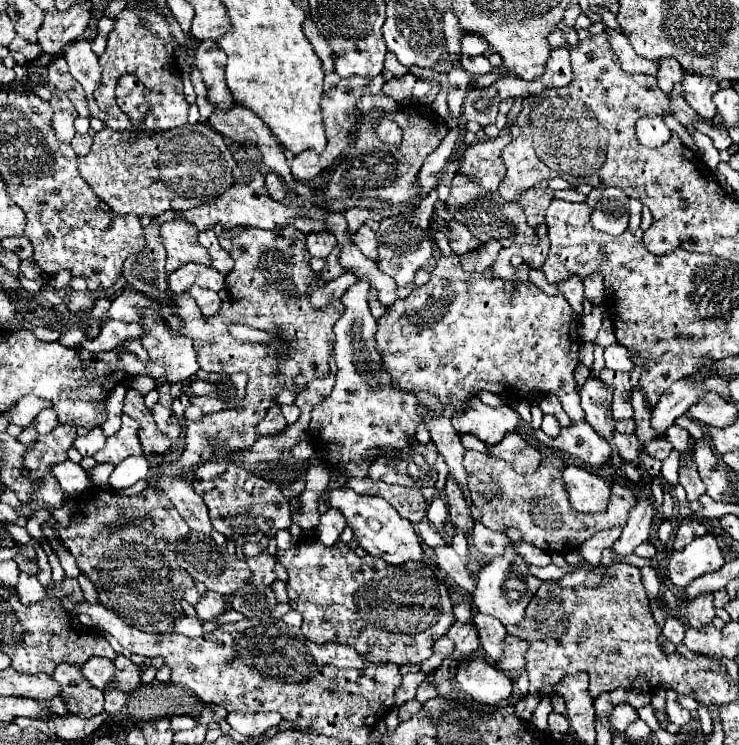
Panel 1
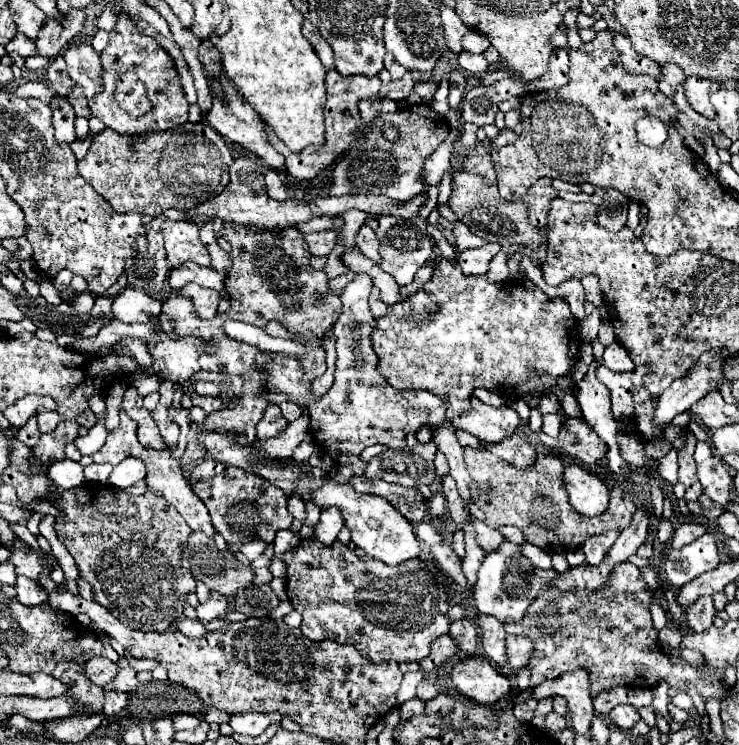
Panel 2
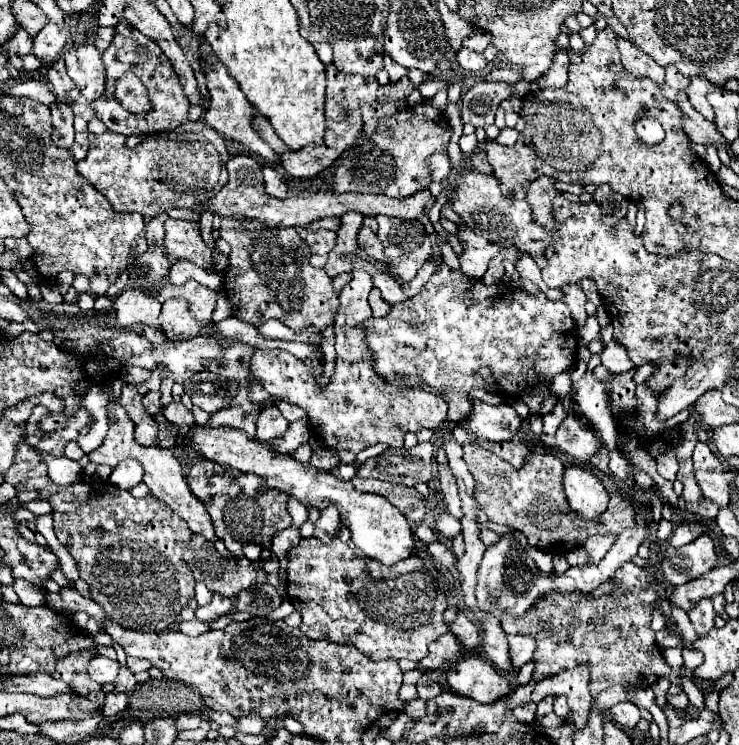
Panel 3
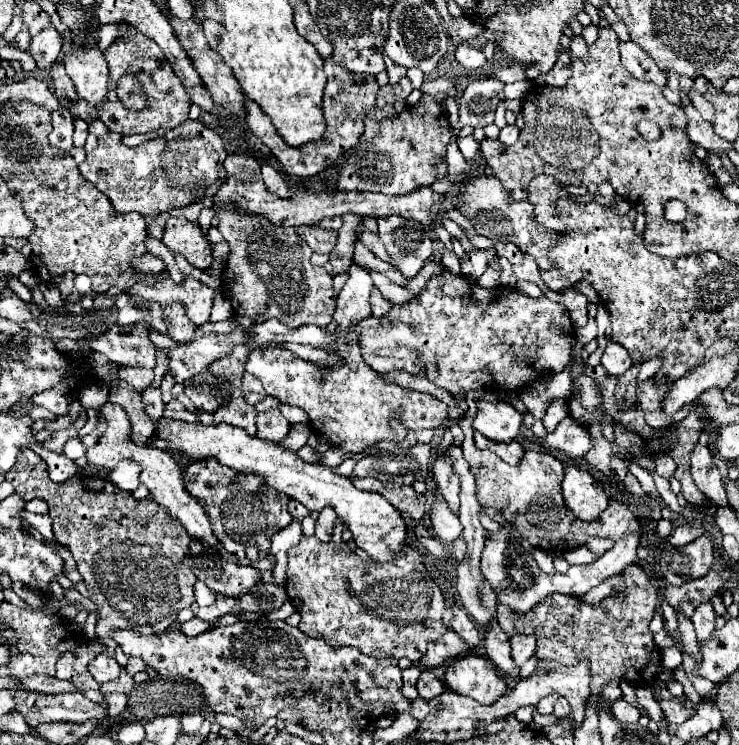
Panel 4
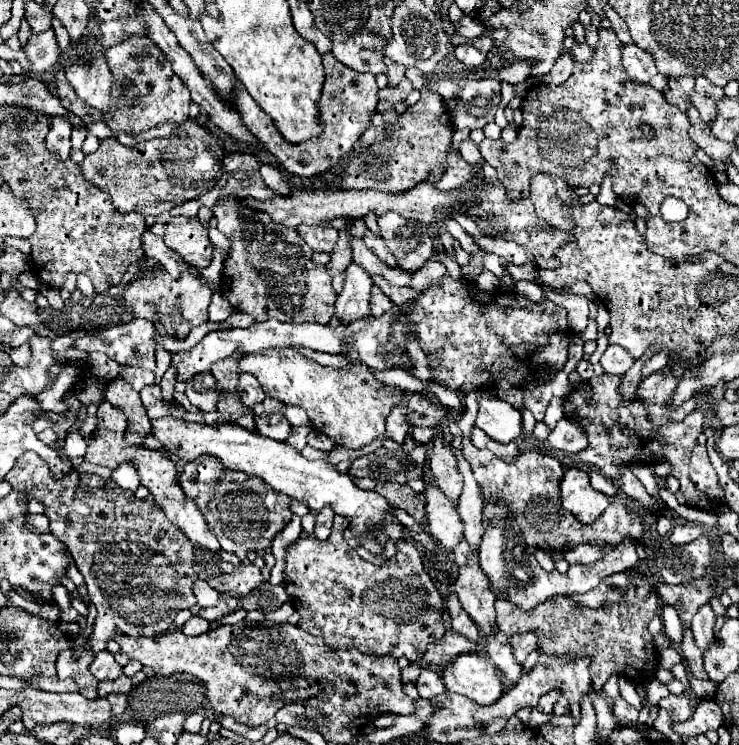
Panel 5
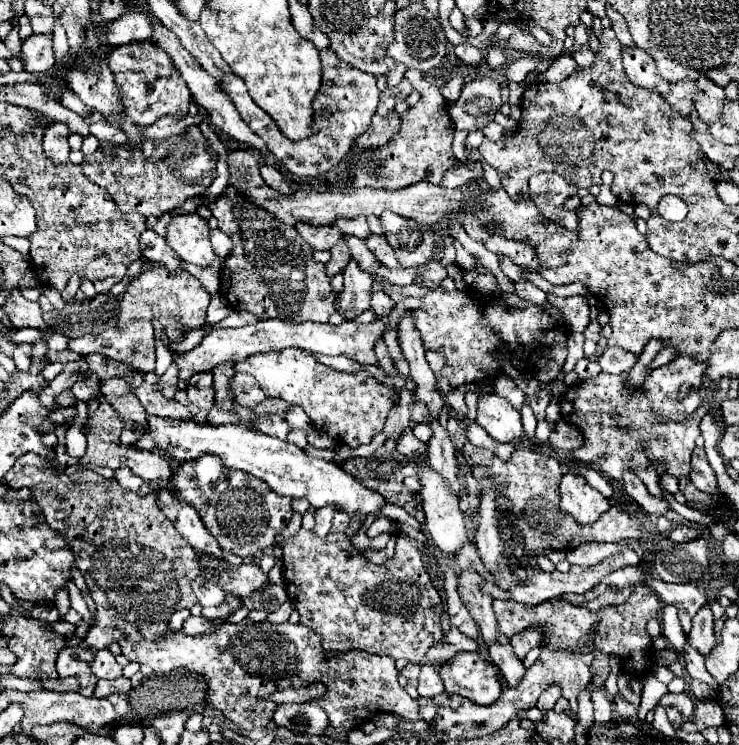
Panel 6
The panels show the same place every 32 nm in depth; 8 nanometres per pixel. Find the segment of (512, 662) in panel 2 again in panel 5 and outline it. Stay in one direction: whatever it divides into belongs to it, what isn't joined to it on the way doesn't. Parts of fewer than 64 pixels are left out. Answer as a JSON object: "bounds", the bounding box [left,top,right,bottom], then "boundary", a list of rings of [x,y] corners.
{"bounds":[510,632,536,664],"boundary":[[[526,632],[526,634],[514,634],[510,638],[510,644],[512,644],[512,654],[516,656],[518,664],[524,664],[524,660],[528,658],[528,654],[532,650],[536,650],[536,634],[534,632]]]}

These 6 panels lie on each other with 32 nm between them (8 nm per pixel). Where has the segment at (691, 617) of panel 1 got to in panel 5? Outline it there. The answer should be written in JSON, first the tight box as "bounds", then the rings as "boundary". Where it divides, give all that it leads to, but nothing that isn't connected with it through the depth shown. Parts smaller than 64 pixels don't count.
{"bounds":[692,604,716,650],"boundary":[[[710,604],[700,606],[700,610],[692,618],[692,632],[698,648],[704,650],[714,642],[714,622],[716,622],[716,616],[712,606]]]}

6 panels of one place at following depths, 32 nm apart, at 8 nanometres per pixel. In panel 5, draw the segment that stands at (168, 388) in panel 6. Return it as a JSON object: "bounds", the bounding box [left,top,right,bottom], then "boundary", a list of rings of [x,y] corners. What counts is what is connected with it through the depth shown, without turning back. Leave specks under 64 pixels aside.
{"bounds":[159,366,176,402],"boundary":[[[171,366],[165,372],[159,384],[162,391],[162,398],[167,402],[171,402],[173,400],[174,385],[176,384],[176,380],[174,380],[174,376],[172,376],[172,374],[174,374],[174,370],[172,370]]]}

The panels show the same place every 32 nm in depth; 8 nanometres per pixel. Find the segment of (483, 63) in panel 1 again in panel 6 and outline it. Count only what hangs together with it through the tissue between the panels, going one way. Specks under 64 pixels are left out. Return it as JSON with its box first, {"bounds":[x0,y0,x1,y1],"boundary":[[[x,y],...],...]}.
{"bounds":[456,42,484,66],"boundary":[[[468,42],[456,46],[456,56],[458,56],[466,66],[474,66],[474,64],[480,64],[480,62],[484,60],[484,54],[482,54],[478,48],[474,48],[472,44],[468,44]]]}

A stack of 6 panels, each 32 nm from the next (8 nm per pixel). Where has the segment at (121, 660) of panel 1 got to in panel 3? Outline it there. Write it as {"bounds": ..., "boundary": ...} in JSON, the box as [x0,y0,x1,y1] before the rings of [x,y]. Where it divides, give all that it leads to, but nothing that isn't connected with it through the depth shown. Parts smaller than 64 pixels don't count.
{"bounds":[102,668,136,692],"boundary":[[[122,668],[120,674],[116,676],[116,680],[110,682],[110,684],[106,684],[106,686],[102,686],[102,690],[104,692],[132,692],[134,686],[136,686],[134,674],[130,670],[124,670]]]}

